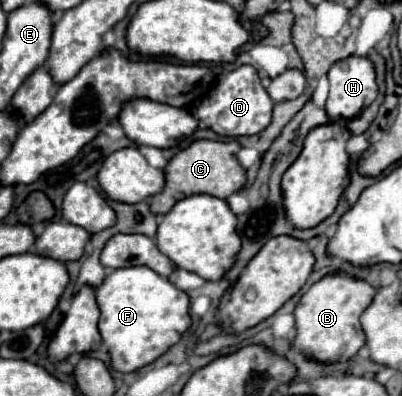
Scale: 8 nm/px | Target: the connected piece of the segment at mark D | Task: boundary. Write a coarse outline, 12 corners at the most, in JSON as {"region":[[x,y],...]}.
{"region":[[253,66],[219,74],[191,112],[221,136],[265,130],[273,100]]}

